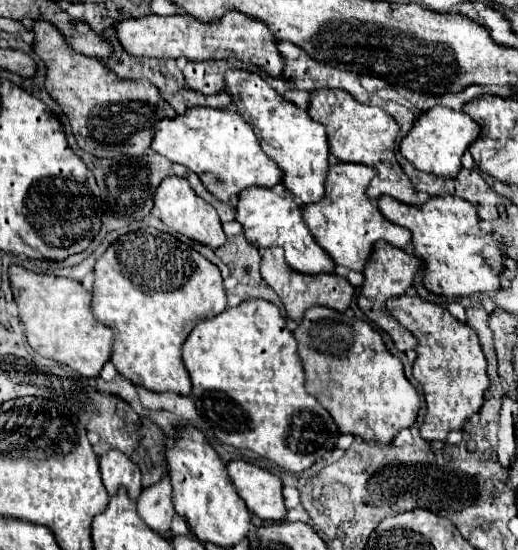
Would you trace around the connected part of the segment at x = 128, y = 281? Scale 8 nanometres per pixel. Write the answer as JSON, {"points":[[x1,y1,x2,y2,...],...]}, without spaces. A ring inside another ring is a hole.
{"points":[[143,227,119,237,95,263,91,309,115,333,111,361,123,377,147,391,191,395,193,385,181,357,183,343,199,321,227,309,227,295,219,267,181,239]]}

